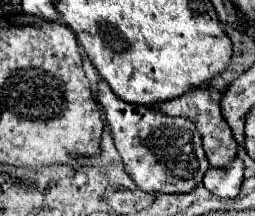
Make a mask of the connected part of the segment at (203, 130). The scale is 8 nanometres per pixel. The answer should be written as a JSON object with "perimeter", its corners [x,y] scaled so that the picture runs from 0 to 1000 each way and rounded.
{"perimeter":[[[761,412],[745,431],[729,431],[722,449],[675,458],[659,477],[635,477],[627,505],[651,532],[675,542],[729,542],[737,560],[761,569],[769,606],[792,625],[792,681],[808,699],[808,727],[824,745],[831,773],[863,773],[863,764],[894,764],[894,745],[910,745],[910,727],[925,718],[925,671],[918,671],[918,625],[910,597],[894,588],[894,569],[878,560],[878,542],[863,532],[855,505],[855,458],[863,458],[863,421],[824,421],[824,412]]]}

